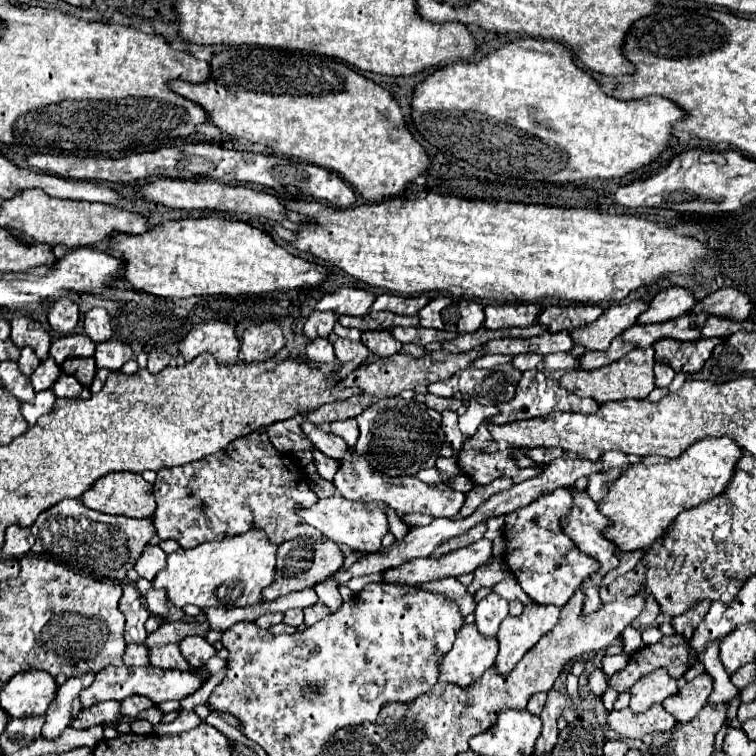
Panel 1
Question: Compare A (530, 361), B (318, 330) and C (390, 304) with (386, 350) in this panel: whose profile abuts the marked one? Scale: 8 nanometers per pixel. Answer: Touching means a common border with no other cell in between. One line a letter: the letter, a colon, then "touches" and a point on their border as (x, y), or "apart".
A: apart
B: apart
C: apart

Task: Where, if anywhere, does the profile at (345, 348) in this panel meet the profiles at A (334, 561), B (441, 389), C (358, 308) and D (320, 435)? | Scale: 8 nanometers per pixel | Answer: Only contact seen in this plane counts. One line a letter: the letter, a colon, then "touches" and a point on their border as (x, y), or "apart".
A: apart
B: apart
C: apart
D: apart

